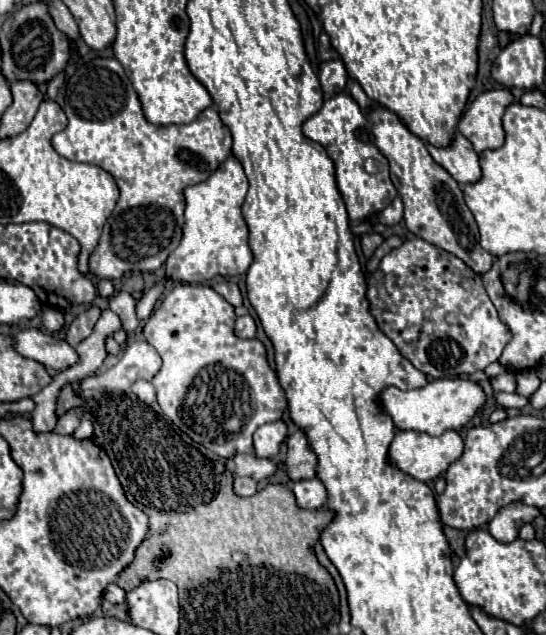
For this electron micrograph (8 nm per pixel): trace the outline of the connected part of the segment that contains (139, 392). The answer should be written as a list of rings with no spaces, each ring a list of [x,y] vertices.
[[[146,380],[136,382],[136,384],[132,386],[132,392],[134,392],[142,402],[146,402],[146,404],[152,404],[152,402],[156,400],[156,390],[154,390],[154,386],[152,386],[150,382],[146,382]]]

